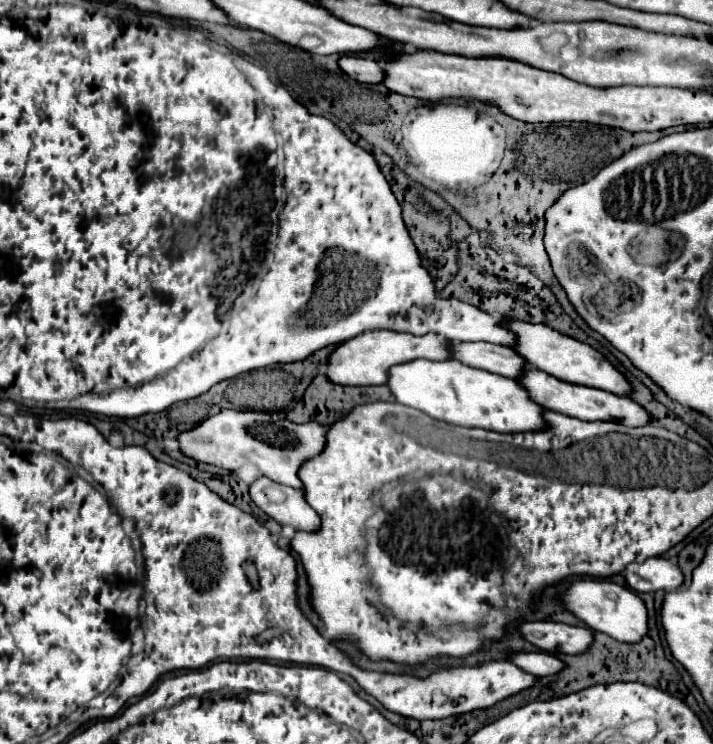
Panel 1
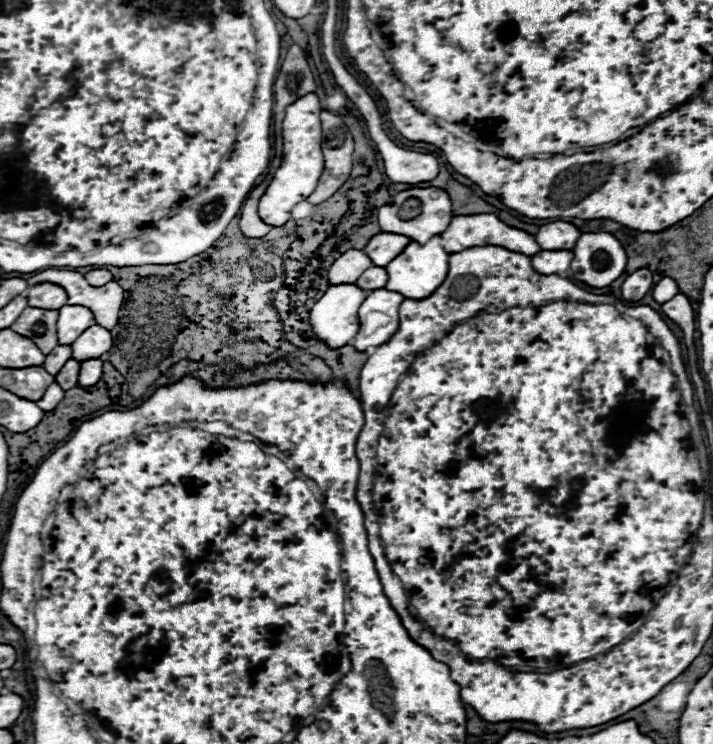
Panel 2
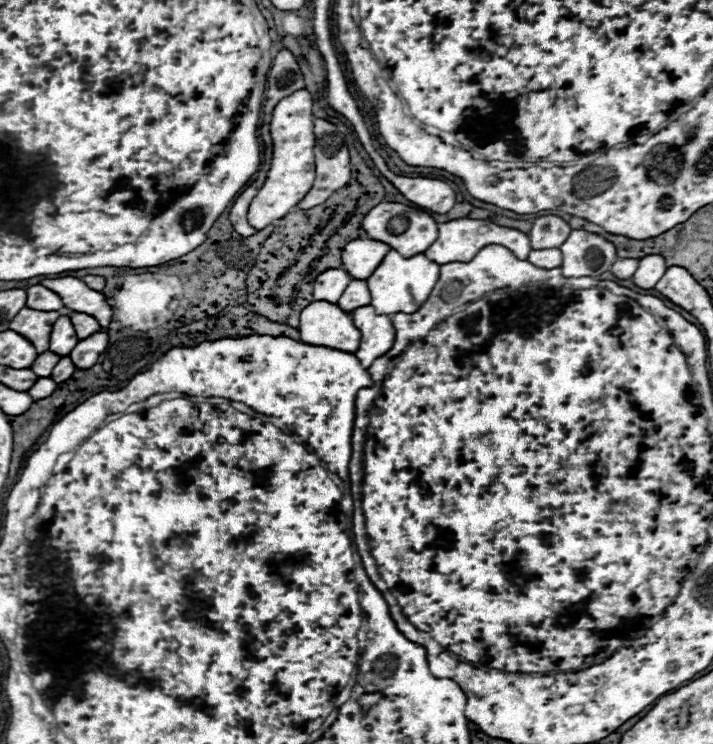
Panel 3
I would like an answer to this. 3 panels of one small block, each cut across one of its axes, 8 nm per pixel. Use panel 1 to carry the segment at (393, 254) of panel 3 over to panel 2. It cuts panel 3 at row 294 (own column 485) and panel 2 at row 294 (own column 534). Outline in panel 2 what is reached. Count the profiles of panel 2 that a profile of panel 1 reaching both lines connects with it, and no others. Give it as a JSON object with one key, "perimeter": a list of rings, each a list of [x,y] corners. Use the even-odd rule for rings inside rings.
{"perimeter":[[[434,236],[428,244],[414,244],[414,242],[408,244],[408,248],[404,248],[404,252],[396,256],[392,264],[388,264],[386,272],[388,272],[388,284],[386,284],[388,290],[400,292],[404,298],[414,300],[428,298],[444,282],[448,274],[448,252],[442,248],[442,238]]]}

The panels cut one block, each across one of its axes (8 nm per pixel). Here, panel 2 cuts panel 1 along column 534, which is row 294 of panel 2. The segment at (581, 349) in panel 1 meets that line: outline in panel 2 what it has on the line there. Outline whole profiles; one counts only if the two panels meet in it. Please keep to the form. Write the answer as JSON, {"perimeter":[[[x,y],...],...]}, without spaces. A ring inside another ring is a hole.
{"perimeter":[[[356,284],[330,286],[310,312],[310,324],[316,336],[330,348],[350,344],[358,332],[358,308],[366,296],[368,292]]]}

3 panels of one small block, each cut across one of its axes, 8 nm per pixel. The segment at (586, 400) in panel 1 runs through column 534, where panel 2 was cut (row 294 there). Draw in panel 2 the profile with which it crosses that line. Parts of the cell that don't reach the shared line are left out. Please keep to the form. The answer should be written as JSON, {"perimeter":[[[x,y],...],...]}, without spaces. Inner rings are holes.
{"perimeter":[[[386,288],[372,290],[358,310],[360,330],[350,344],[356,350],[384,344],[398,330],[398,308],[402,302],[404,296],[396,292]]]}

